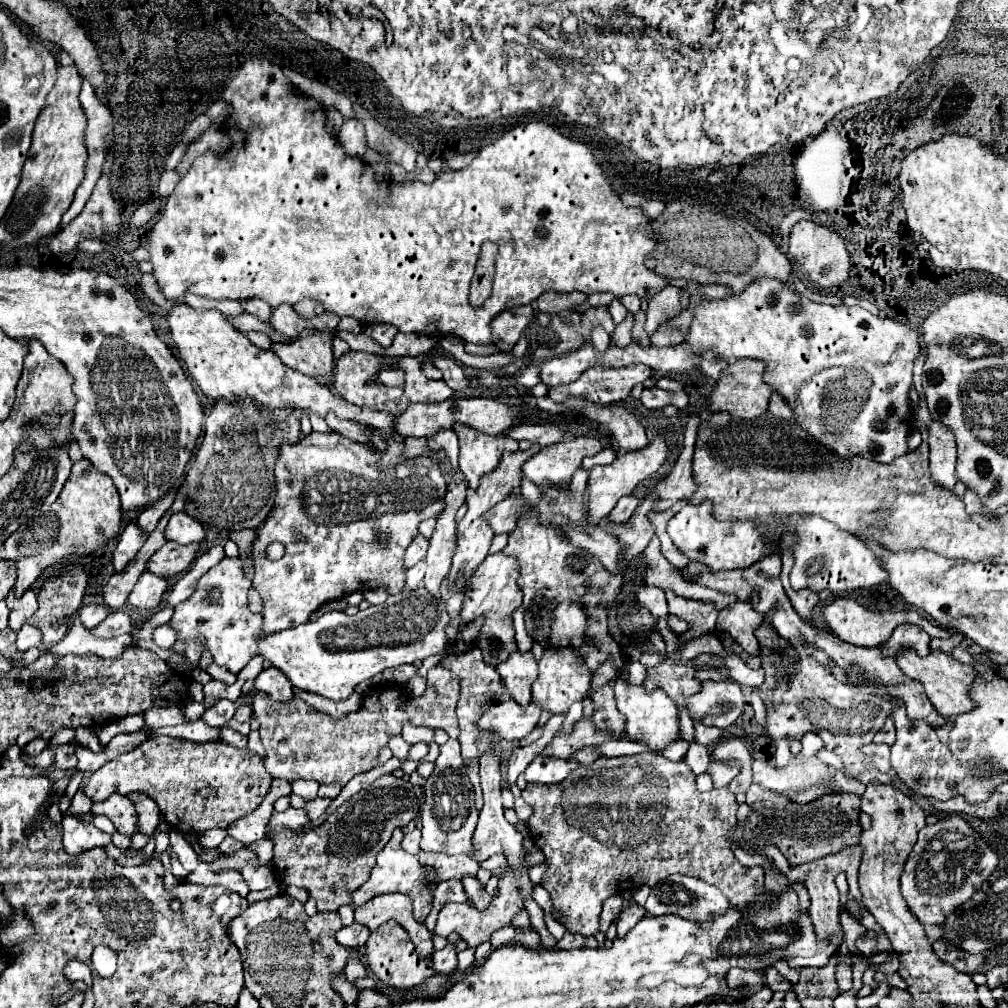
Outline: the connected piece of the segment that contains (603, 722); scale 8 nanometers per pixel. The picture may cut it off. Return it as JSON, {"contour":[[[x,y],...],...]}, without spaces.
{"contour":[[[610,680],[607,684],[594,692],[591,699],[594,702],[594,714],[592,724],[600,732],[612,734],[614,740],[620,740],[620,734],[624,732],[624,714],[618,712],[614,697],[614,684],[616,680]]]}

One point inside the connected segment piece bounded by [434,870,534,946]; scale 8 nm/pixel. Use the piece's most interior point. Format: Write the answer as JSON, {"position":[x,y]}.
{"position":[475,927]}

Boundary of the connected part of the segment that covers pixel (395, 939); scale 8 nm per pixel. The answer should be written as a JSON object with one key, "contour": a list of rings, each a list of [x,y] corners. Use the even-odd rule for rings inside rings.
{"contour":[[[384,922],[378,930],[370,934],[370,938],[364,944],[364,958],[370,968],[370,972],[386,986],[398,988],[398,990],[408,990],[424,982],[426,978],[432,976],[432,960],[426,958],[422,960],[416,954],[416,948],[412,946],[406,930],[396,924],[396,922]]]}

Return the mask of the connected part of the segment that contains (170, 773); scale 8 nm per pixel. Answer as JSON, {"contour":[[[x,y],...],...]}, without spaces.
{"contour":[[[156,736],[144,740],[140,746],[136,746],[132,752],[120,754],[118,758],[106,762],[100,770],[96,770],[88,786],[84,788],[86,796],[94,802],[106,800],[110,794],[130,794],[130,792],[142,792],[148,794],[160,808],[164,820],[168,826],[184,836],[198,836],[204,830],[210,828],[228,828],[234,820],[254,812],[258,804],[264,800],[272,784],[272,776],[264,770],[262,758],[254,754],[248,748],[234,748],[222,742],[190,742],[184,738],[170,738],[170,736]]]}

